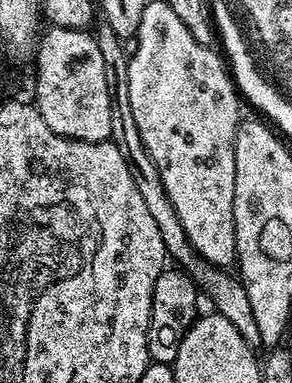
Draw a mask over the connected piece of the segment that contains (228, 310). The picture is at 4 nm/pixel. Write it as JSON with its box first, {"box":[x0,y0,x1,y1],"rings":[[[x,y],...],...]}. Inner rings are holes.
{"box":[93,18,262,349],"rings":[[[105,18],[96,20],[93,27],[93,34],[98,42],[99,50],[105,61],[105,80],[107,91],[109,91],[111,101],[111,137],[112,140],[122,148],[122,152],[129,160],[129,170],[132,178],[135,179],[136,187],[143,198],[143,203],[150,209],[150,214],[154,216],[155,223],[158,224],[159,233],[163,238],[163,245],[166,256],[182,272],[188,274],[195,282],[198,290],[207,295],[213,303],[214,312],[223,315],[224,318],[231,319],[235,329],[243,335],[243,339],[254,349],[262,346],[262,339],[259,334],[259,327],[256,326],[255,317],[252,314],[251,303],[248,302],[246,289],[241,281],[222,266],[212,264],[209,260],[203,259],[194,249],[194,245],[187,239],[187,233],[183,229],[183,223],[179,220],[178,212],[171,204],[171,199],[167,196],[163,181],[159,178],[158,168],[154,161],[147,155],[146,148],[139,136],[139,129],[135,124],[135,117],[131,112],[131,101],[128,94],[127,71],[129,70],[128,54],[123,49],[122,38],[115,35],[111,25]],[[174,260],[174,261],[173,261]]]}

